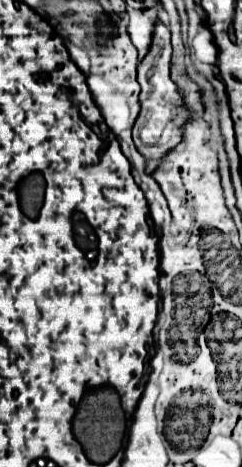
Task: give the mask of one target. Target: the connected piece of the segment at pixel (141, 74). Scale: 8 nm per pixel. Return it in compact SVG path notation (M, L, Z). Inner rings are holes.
M157 23L151 49L137 67L137 77L141 85L141 113L133 127L133 143L139 149L139 153L147 159L147 167L145 167L147 173L153 173L163 161L163 157L183 141L183 125L191 117L189 111L183 109L185 107L183 95L179 93L177 85L169 77L169 67L171 67L171 39L169 37L171 37L169 29L163 23Z

